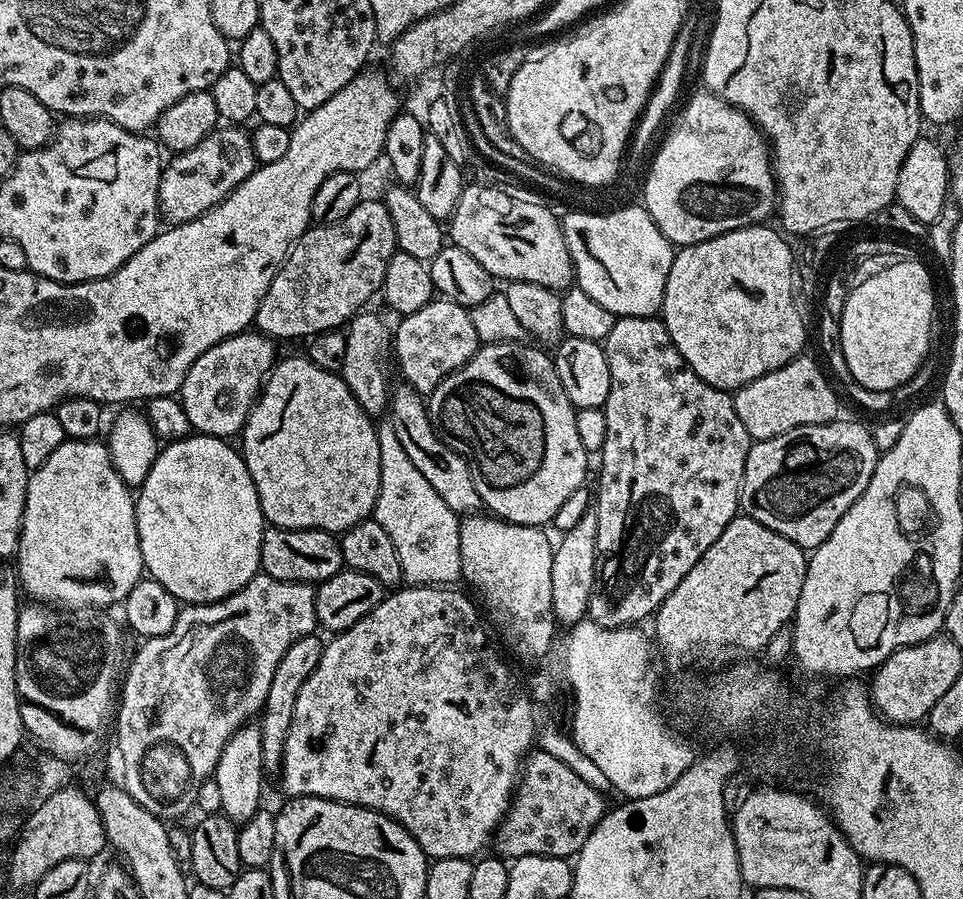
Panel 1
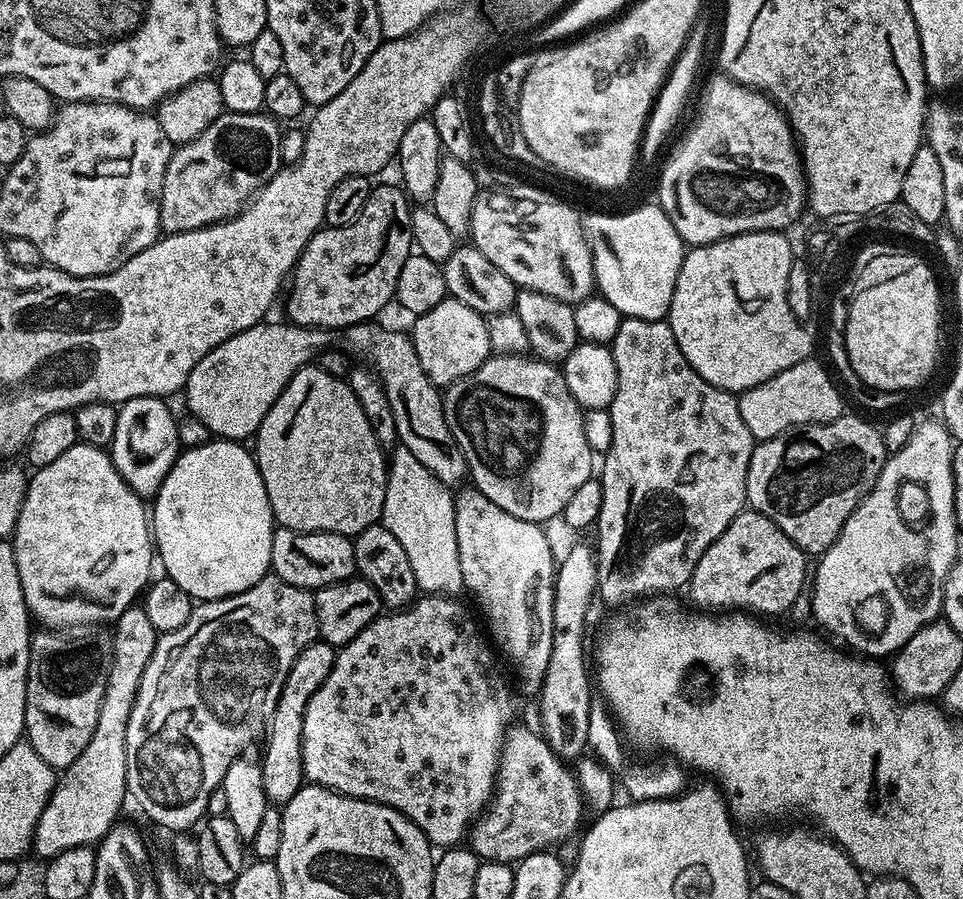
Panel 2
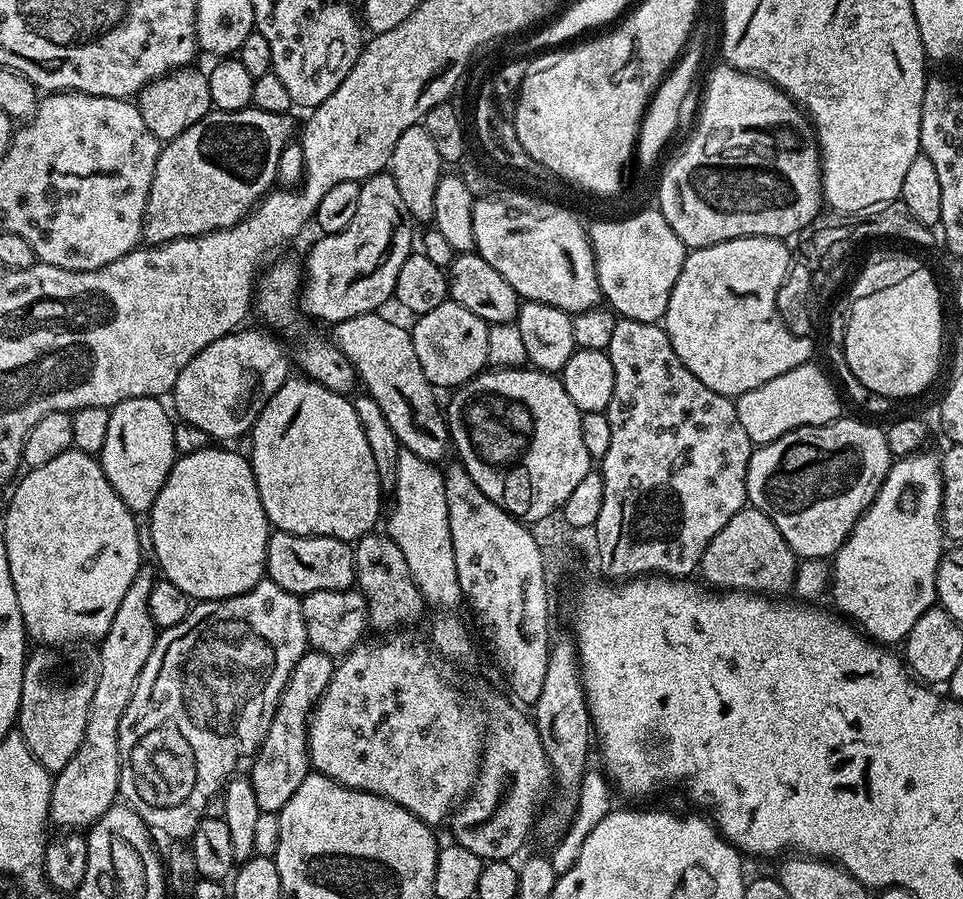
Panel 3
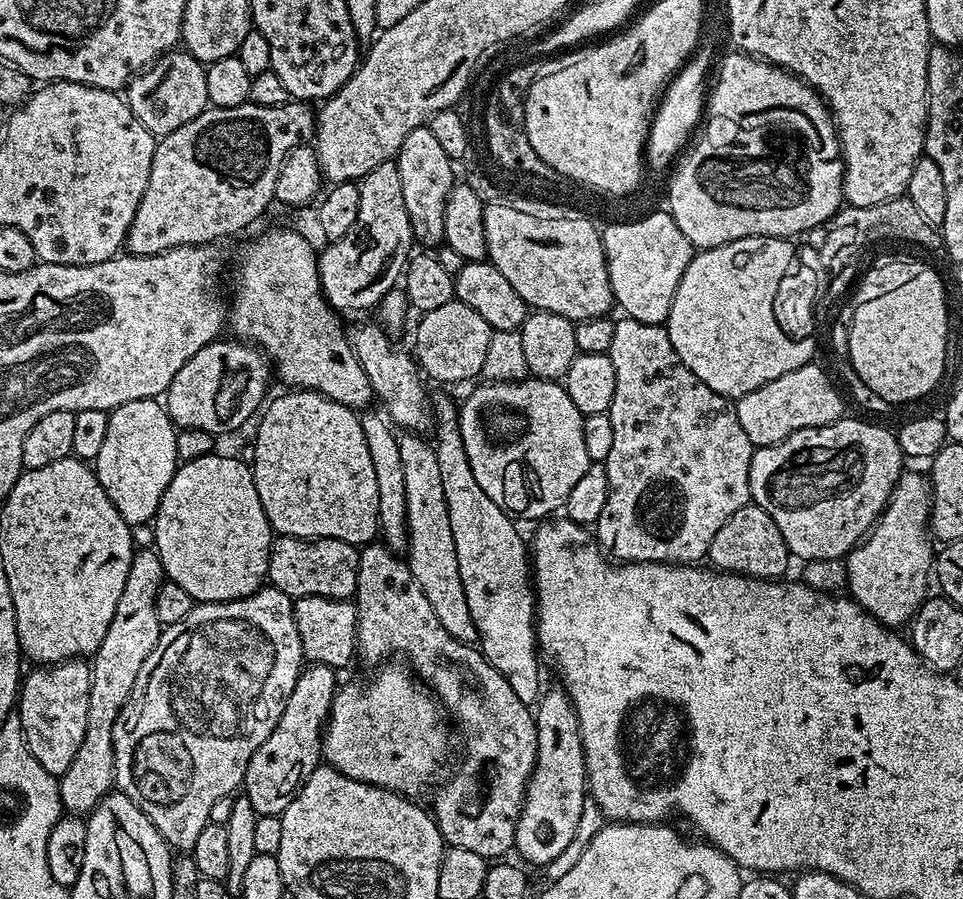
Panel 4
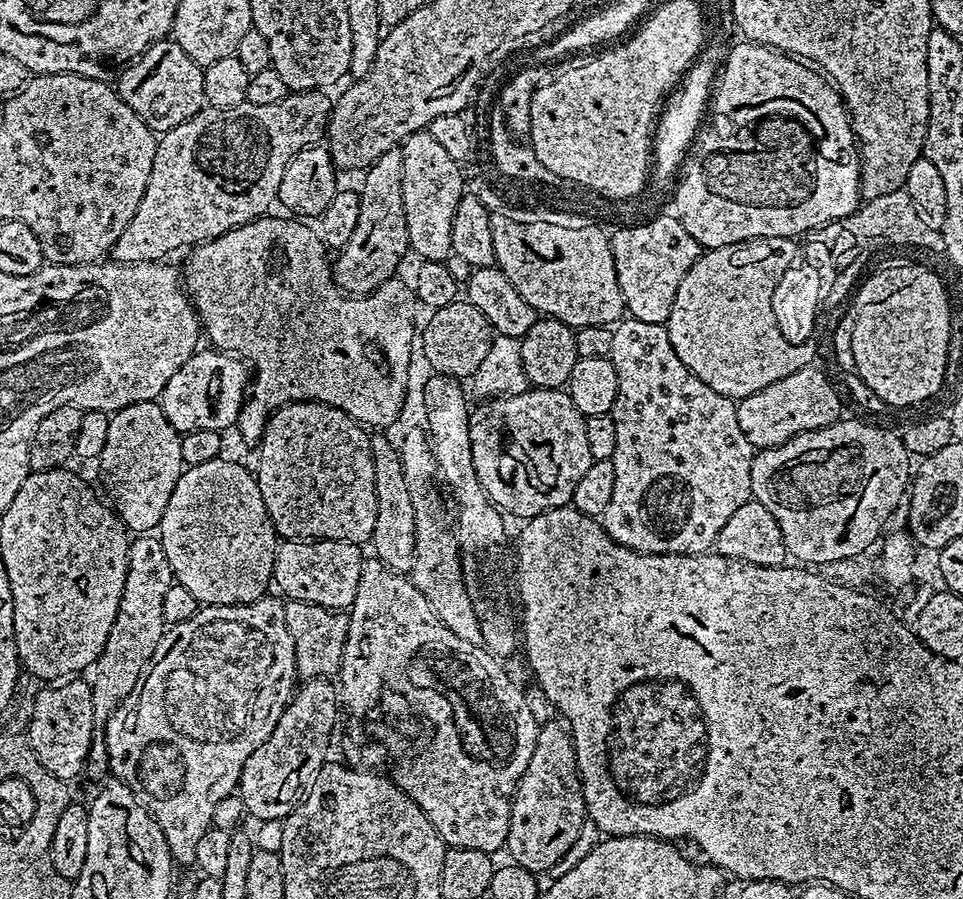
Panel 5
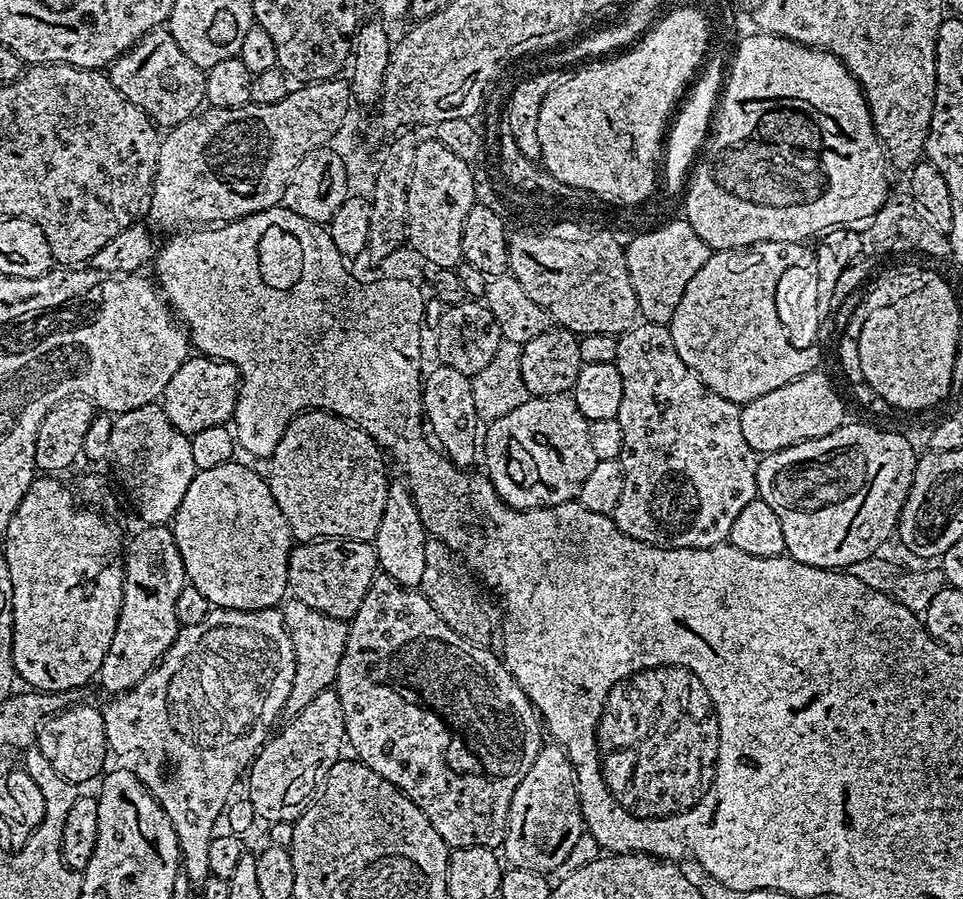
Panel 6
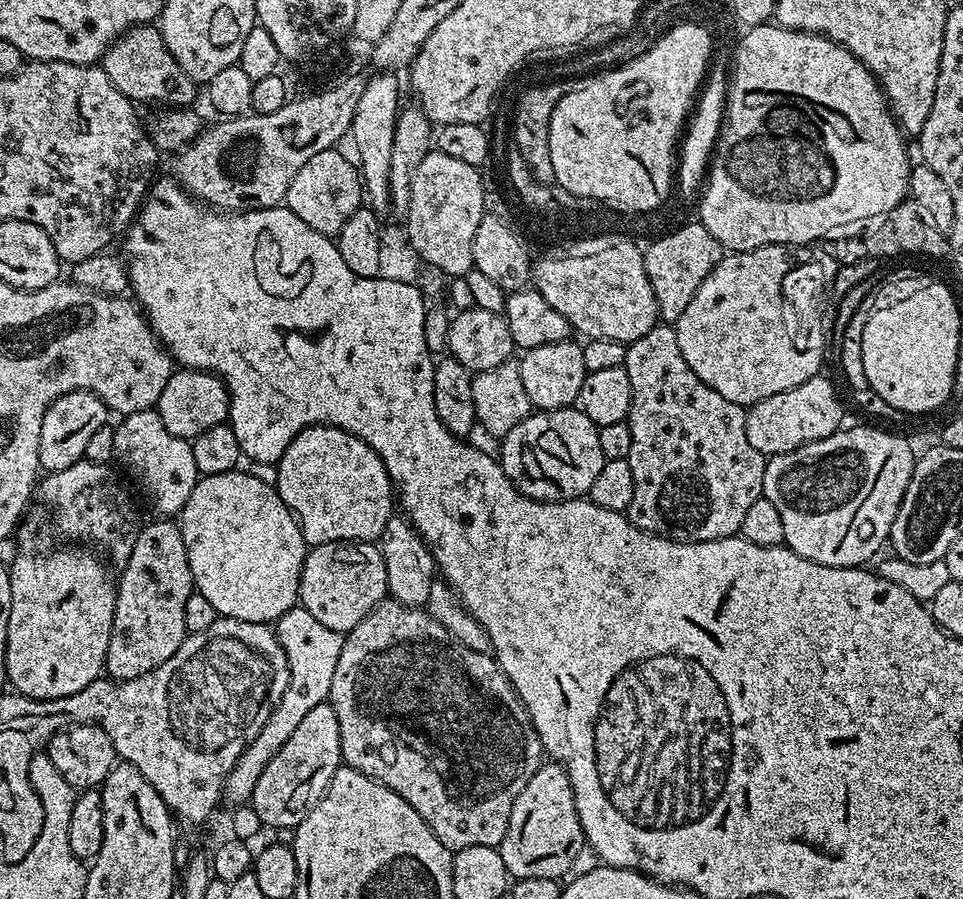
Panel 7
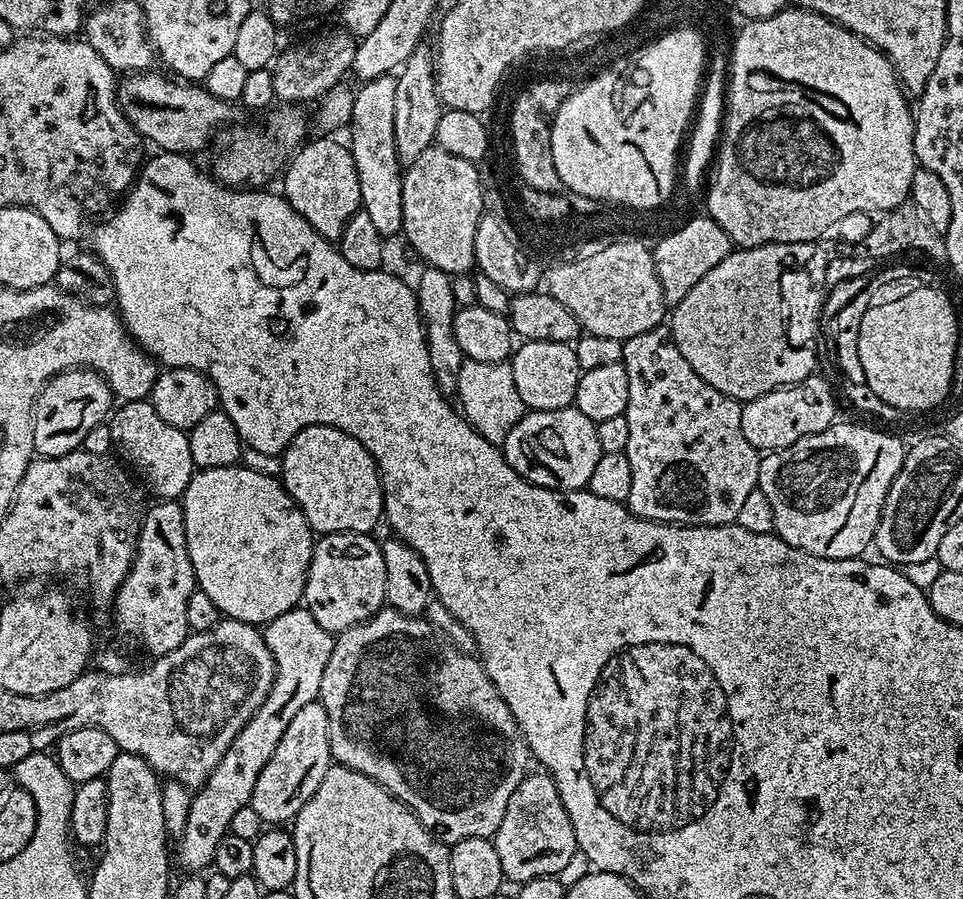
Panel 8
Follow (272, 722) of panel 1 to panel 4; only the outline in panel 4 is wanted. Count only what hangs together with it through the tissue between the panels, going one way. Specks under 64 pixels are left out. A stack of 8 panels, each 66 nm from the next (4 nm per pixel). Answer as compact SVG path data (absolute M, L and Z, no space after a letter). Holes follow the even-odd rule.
M309 663L300 673L300 677L294 682L294 690L290 690L290 698L284 700L282 718L278 718L278 726L258 746L258 750L252 753L250 762L244 771L242 785L243 795L248 796L257 816L279 816L286 810L286 806L292 801L293 796L300 790L300 785L308 779L322 760L322 727L328 717L328 711L332 708L332 698L338 687L337 669L328 664Z

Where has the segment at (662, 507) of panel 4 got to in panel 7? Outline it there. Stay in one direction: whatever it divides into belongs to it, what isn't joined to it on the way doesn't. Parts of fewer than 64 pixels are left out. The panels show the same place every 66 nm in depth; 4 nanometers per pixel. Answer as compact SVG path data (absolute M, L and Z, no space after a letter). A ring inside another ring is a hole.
M657 322L650 331L642 334L637 340L631 341L624 350L624 363L622 367L630 378L630 406L626 423L630 430L630 446L628 447L627 462L630 466L630 474L634 478L634 492L628 503L626 515L629 522L635 528L641 528L643 532L655 532L657 536L668 536L671 540L713 540L723 536L734 536L740 531L740 523L746 514L746 510L761 495L764 486L764 466L766 457L746 438L744 426L745 409L739 404L722 398L722 394L715 392L706 382L702 382L694 374L694 370L688 368L688 364L682 358L676 341L676 329L671 323Z

